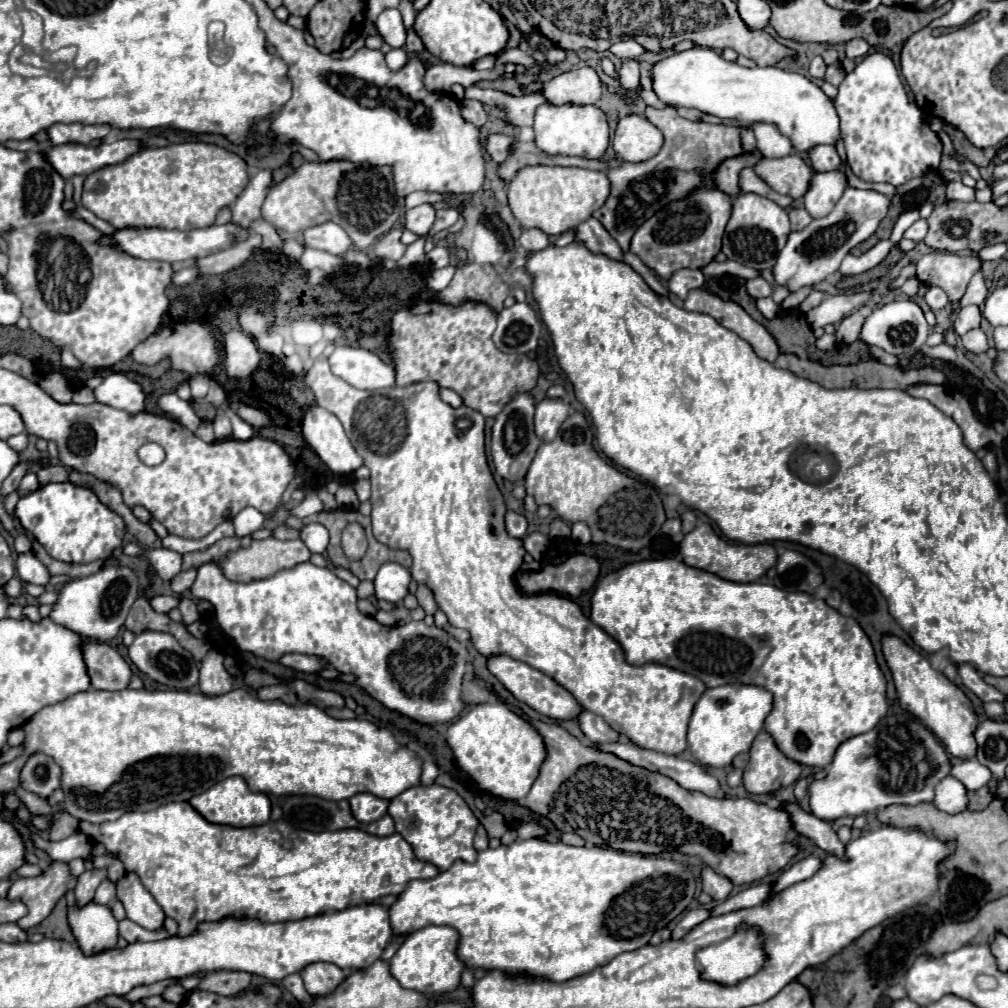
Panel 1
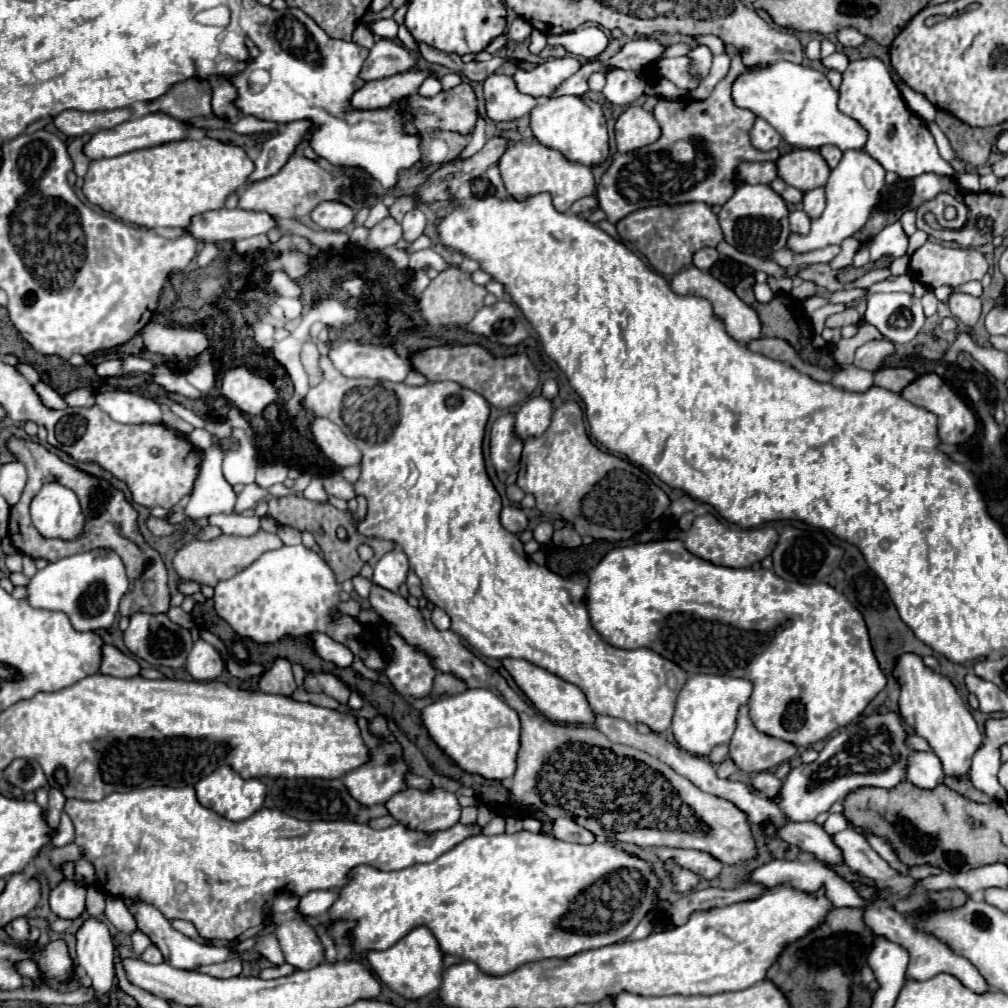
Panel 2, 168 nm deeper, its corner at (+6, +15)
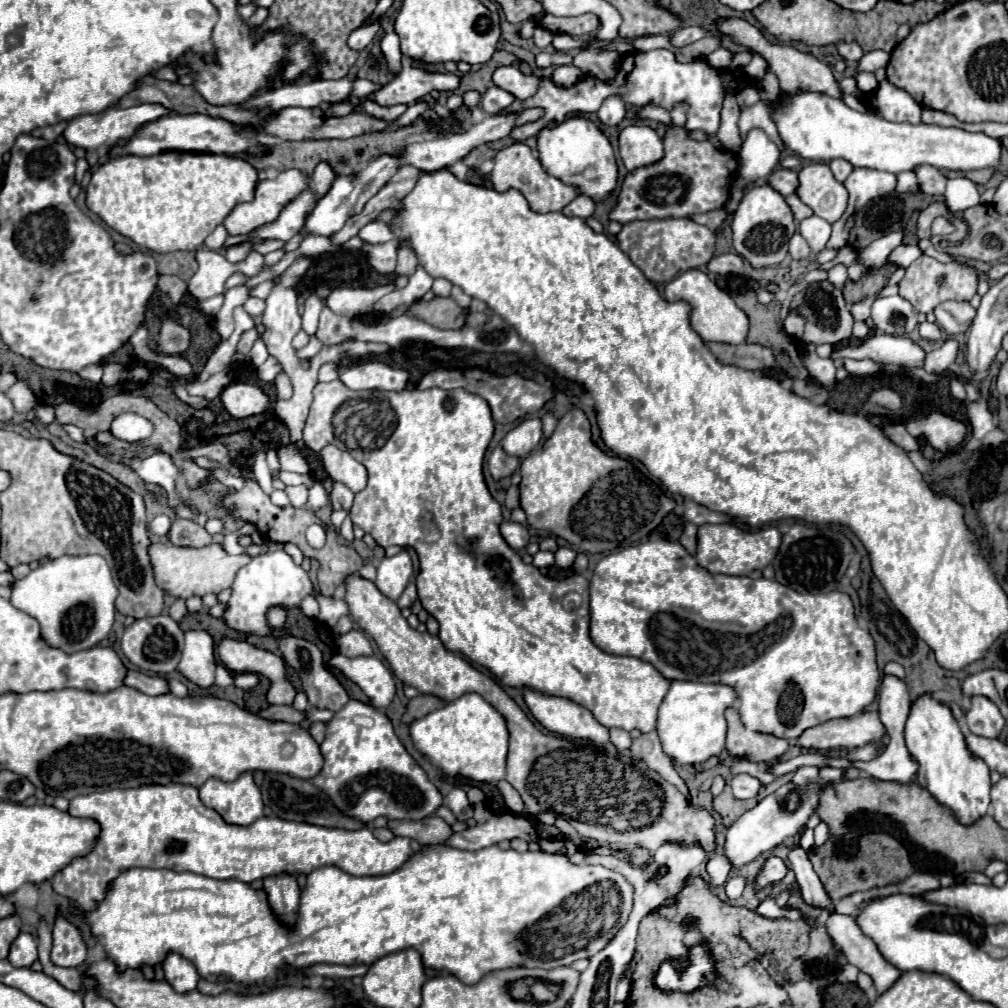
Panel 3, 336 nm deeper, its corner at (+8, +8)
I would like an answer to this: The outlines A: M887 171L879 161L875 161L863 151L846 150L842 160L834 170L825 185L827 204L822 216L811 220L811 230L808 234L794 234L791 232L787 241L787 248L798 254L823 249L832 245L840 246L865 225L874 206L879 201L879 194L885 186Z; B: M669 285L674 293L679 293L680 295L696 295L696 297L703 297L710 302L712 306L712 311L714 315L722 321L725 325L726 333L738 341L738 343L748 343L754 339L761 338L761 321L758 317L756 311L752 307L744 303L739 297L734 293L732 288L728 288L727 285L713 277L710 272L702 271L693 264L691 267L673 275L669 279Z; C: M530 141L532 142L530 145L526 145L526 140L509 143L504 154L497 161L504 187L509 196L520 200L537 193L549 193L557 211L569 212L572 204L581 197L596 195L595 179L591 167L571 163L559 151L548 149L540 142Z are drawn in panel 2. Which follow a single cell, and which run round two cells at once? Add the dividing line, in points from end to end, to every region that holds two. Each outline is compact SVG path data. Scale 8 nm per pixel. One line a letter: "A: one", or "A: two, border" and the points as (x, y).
A: one
B: one
C: one

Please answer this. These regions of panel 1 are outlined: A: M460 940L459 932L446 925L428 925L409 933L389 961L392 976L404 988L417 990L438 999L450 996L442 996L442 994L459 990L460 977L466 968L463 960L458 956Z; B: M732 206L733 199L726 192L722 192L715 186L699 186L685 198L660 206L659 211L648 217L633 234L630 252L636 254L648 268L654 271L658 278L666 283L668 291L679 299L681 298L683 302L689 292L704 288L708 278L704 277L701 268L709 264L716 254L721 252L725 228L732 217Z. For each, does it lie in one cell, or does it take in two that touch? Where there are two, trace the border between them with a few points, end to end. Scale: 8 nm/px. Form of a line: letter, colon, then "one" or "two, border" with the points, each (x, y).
A: one
B: two, border (700, 269), (682, 268), (676, 270), (666, 282)

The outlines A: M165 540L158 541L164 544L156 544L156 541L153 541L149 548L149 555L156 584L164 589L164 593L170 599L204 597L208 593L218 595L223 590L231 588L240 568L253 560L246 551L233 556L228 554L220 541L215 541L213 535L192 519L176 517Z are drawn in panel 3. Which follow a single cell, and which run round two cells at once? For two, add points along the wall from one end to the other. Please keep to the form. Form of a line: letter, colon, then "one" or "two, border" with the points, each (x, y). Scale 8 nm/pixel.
A: two, border (165, 541), (173, 545), (186, 545), (190, 547), (201, 547), (214, 541)

